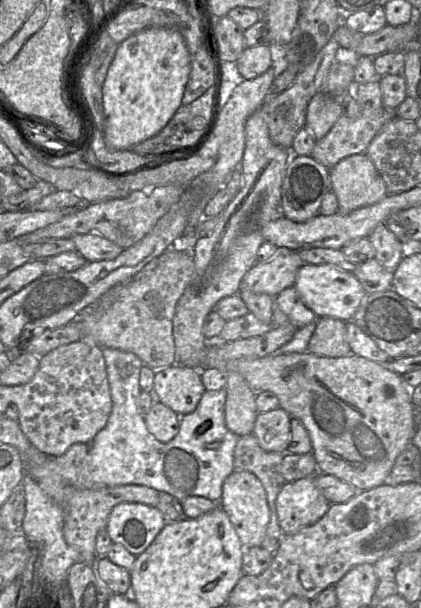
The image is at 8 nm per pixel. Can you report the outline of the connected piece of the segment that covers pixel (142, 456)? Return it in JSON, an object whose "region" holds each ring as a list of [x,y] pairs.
{"region":[[[102,348],[102,353],[112,409],[105,427],[88,444],[88,454],[77,468],[73,487],[94,489],[141,485],[168,493],[180,503],[193,496],[220,502],[223,482],[235,470],[234,450],[240,438],[226,427],[225,388],[205,390],[196,409],[181,416],[179,433],[170,442],[161,443],[148,431],[138,407],[143,362],[131,352],[114,348]]]}

